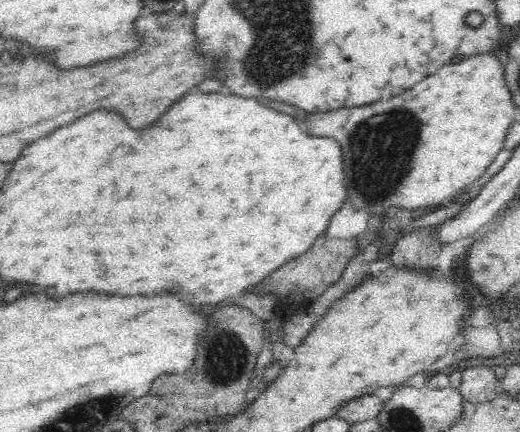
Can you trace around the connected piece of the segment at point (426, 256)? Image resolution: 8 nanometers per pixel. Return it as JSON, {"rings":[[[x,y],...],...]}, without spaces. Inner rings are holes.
{"rings":[[[477,179],[475,183],[471,183],[456,199],[448,202],[448,204],[444,204],[440,210],[437,208],[434,212],[424,215],[417,221],[413,220],[411,226],[407,226],[401,231],[398,239],[394,243],[392,253],[389,253],[385,258],[390,258],[393,262],[392,265],[415,268],[415,270],[436,270],[438,268],[443,273],[443,277],[448,278],[454,268],[451,264],[454,261],[454,256],[463,254],[466,251],[465,248],[468,246],[471,247],[474,240],[472,237],[465,237],[465,239],[454,241],[453,244],[447,243],[447,245],[441,245],[441,242],[435,236],[435,231],[437,231],[439,224],[444,223],[446,219],[449,220],[459,214],[461,205],[468,205],[472,199],[475,199],[475,196],[479,195],[479,191],[481,191],[484,183],[485,179]]]}

